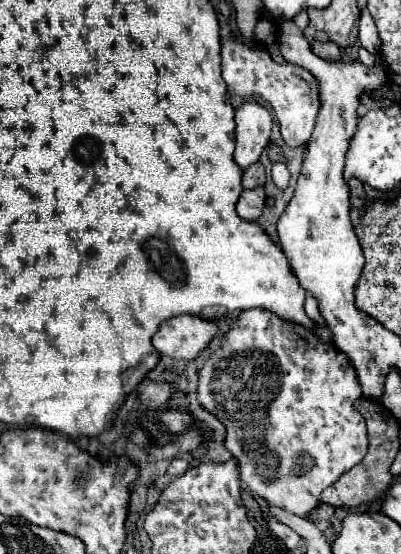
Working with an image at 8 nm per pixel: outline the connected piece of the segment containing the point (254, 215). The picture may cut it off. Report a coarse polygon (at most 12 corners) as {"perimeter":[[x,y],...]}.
{"perimeter":[[264,189],[242,191],[236,211],[256,221],[264,209]]}

